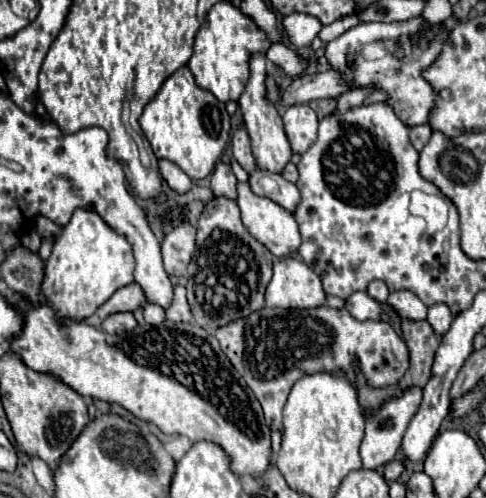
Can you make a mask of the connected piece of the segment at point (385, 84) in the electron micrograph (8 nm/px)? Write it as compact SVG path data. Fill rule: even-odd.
M421 16L409 18L405 22L363 22L357 28L347 30L337 40L329 42L325 48L325 58L329 60L329 66L337 72L341 72L347 78L355 78L355 82L349 82L349 88L367 88L367 90L383 90L387 94L387 104L393 108L397 118L413 128L419 124L429 124L429 114L435 106L435 100L439 92L431 88L431 84L423 78L423 72L437 60L441 54L443 42L449 38L449 30L443 28L443 24L429 26Z

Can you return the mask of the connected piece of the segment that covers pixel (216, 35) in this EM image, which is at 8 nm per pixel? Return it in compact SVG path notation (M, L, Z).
M217 2L207 16L207 22L201 26L195 38L193 56L189 60L189 68L195 76L199 88L205 88L217 96L217 100L239 100L245 84L249 80L249 60L253 54L265 56L269 50L267 32L261 30L253 18L243 14L231 2Z

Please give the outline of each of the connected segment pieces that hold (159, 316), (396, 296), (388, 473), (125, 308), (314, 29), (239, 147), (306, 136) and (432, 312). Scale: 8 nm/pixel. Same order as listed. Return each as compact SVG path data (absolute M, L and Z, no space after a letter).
M147 304L145 306L145 322L153 324L153 326L165 322L165 310L157 308L157 304Z
M409 290L391 292L387 298L387 304L393 310L397 310L403 318L411 318L411 320L423 320L425 318L425 304Z
M393 460L393 462L389 462L389 464L383 466L383 478L387 482L397 480L401 476L401 472L403 472L403 462L399 462L399 460Z
M129 284L129 286L123 286L119 288L105 304L101 304L97 308L97 312L93 316L89 316L85 322L89 326L101 326L99 322L105 320L105 316L113 314L113 312L135 312L135 308L143 306L145 304L145 294L141 292L141 286L139 284Z
M295 12L295 14L289 14L289 16L283 18L285 36L297 48L311 46L313 38L319 34L321 28L323 28L323 24L315 16L311 16L311 14Z
M241 124L239 130L235 130L233 138L231 138L231 150L233 150L233 156L235 160L247 170L247 172L253 172L257 166L255 166L255 160L253 160L253 154L251 154L251 142L249 142L249 134L245 130L245 126Z
M309 104L291 106L283 114L283 124L289 144L297 154L303 154L317 138L317 114Z
M433 304L427 312L427 322L433 326L437 334L445 334L453 322L453 314L447 304Z

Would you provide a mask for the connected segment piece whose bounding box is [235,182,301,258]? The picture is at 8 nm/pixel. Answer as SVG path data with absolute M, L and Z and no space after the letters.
M247 182L237 184L237 200L235 202L237 202L239 210L241 210L241 220L243 220L245 228L251 232L251 236L257 242L267 246L271 254L275 254L277 258L283 258L283 256L291 256L291 254L295 254L299 250L301 234L299 234L299 226L295 222L295 216L291 212L285 212L279 204L275 204L269 198L253 194Z

